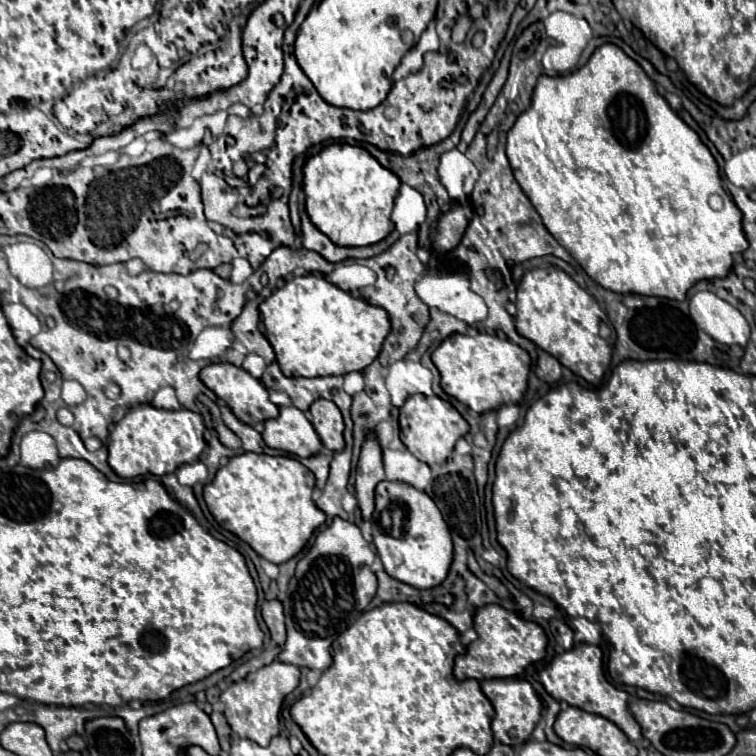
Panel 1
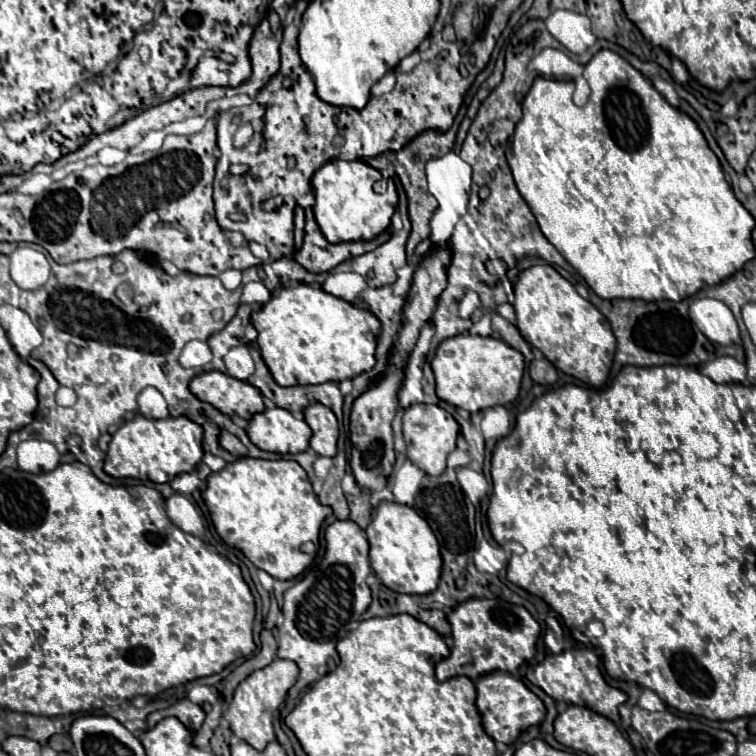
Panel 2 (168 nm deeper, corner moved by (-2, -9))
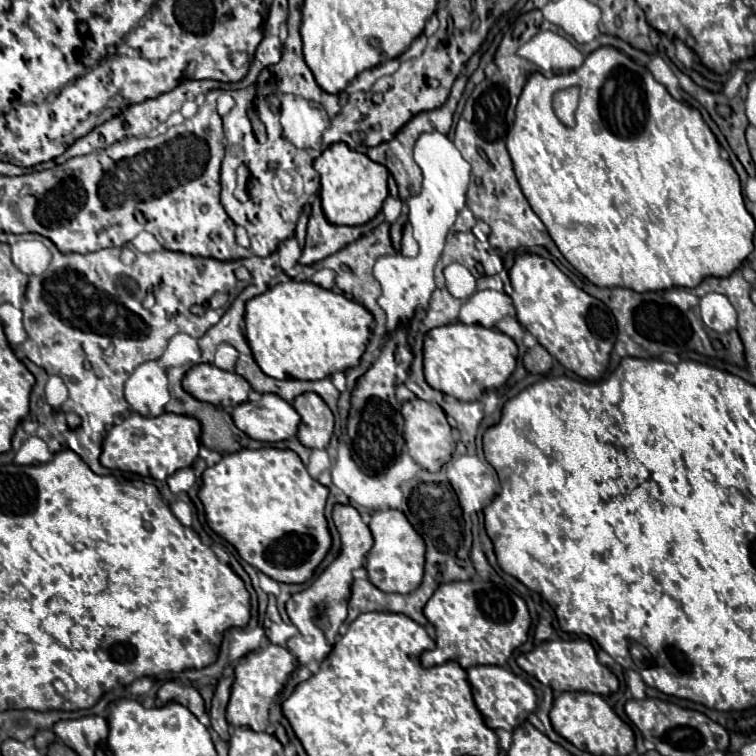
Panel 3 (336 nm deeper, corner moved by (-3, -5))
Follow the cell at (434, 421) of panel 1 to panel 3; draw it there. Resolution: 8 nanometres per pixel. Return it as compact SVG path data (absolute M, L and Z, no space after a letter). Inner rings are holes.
M413 399L413 401L407 401L403 403L401 407L401 415L405 419L405 431L403 431L403 437L405 437L405 445L407 445L407 451L409 455L427 471L431 473L437 473L453 455L455 451L455 439L453 439L453 433L451 433L451 425L447 421L447 415L445 411L435 405L435 403L427 403L423 399Z

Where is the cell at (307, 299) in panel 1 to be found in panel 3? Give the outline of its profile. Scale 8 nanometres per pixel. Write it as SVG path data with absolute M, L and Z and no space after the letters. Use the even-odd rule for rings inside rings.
M309 281L277 283L265 293L247 301L245 309L245 337L261 371L273 379L325 379L337 371L357 367L371 335L373 315L363 305L333 293Z

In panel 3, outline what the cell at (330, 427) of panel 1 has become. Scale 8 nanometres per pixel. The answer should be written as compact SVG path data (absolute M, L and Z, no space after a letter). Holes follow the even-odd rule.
M303 393L295 397L293 407L301 415L299 441L309 449L327 449L335 423L327 403L317 393Z

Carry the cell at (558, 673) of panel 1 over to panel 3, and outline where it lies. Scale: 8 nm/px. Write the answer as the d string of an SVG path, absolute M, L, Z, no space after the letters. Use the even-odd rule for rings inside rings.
M585 639L573 641L545 641L535 647L531 653L521 654L517 664L525 671L533 674L543 685L549 685L555 691L587 691L595 695L611 695L619 689L619 679L597 661L595 649Z

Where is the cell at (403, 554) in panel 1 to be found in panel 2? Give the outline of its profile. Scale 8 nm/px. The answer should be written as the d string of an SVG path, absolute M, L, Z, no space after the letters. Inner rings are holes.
M384 501L378 505L374 519L366 527L370 543L370 567L376 577L396 593L426 595L438 587L442 557L438 541L428 523L410 507Z

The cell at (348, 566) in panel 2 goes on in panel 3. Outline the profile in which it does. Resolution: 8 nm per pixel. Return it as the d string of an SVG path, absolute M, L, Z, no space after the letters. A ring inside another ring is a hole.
M335 505L333 507L333 523L341 537L341 551L337 559L303 591L291 595L287 601L287 615L291 623L297 627L297 635L287 639L287 649L297 657L299 665L309 665L311 661L323 663L331 653L339 627L347 619L347 605L351 599L353 571L365 565L365 557L373 545L373 537L369 527L361 521L361 515L351 505Z

